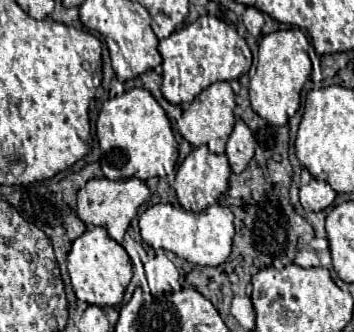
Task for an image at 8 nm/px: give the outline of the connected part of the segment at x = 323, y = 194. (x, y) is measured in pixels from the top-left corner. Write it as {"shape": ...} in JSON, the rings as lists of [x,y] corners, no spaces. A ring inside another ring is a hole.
{"shape":[[[312,179],[308,185],[300,187],[300,203],[306,211],[324,211],[334,203],[336,191],[326,181]]]}

